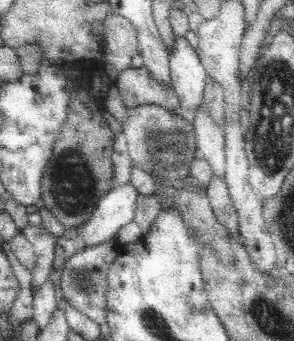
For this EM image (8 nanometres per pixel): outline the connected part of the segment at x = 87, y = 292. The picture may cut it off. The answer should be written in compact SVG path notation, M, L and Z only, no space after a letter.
M107 241L97 247L87 247L78 250L75 255L68 259L61 271L61 287L64 293L64 302L72 305L85 317L101 325L104 321L104 295L107 287L106 275L109 267L117 257L116 243Z

